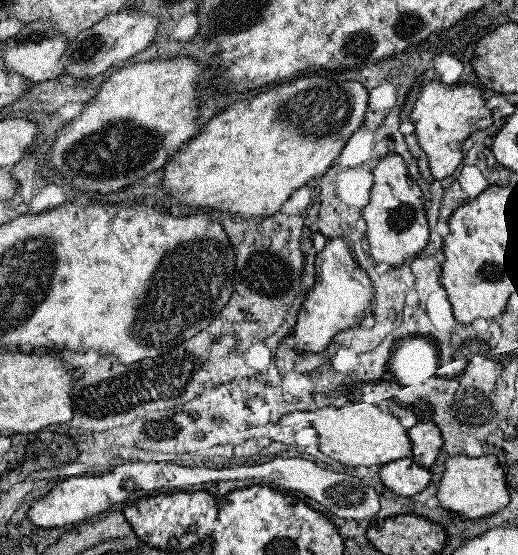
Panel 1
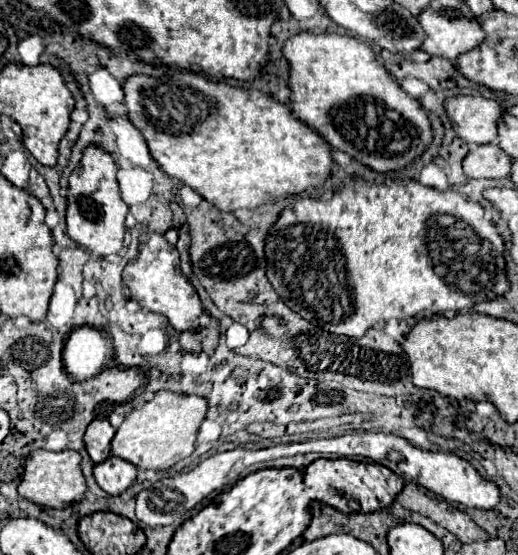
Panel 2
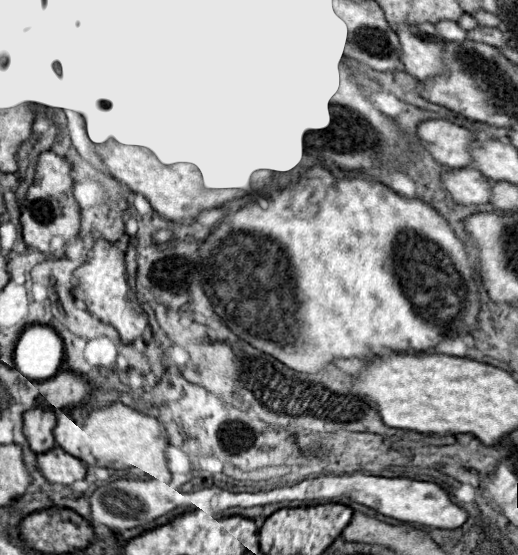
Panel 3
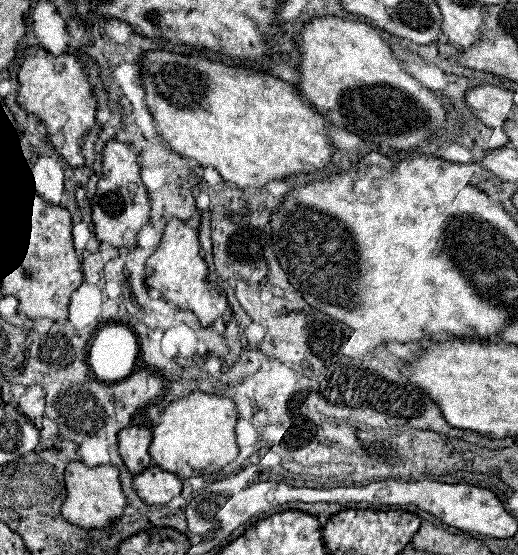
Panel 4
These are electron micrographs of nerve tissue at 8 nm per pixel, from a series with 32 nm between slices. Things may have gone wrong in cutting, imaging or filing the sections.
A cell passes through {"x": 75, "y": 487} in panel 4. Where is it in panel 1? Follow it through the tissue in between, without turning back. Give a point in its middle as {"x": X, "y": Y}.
{"x": 474, "y": 488}

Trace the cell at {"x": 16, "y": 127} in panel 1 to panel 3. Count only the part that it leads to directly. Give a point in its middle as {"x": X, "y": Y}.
{"x": 447, "y": 142}

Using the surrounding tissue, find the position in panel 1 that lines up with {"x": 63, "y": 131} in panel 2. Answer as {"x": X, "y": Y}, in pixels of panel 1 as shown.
{"x": 424, "y": 144}

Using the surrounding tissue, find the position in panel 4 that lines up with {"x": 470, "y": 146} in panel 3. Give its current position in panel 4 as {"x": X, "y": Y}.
{"x": 507, "y": 127}

